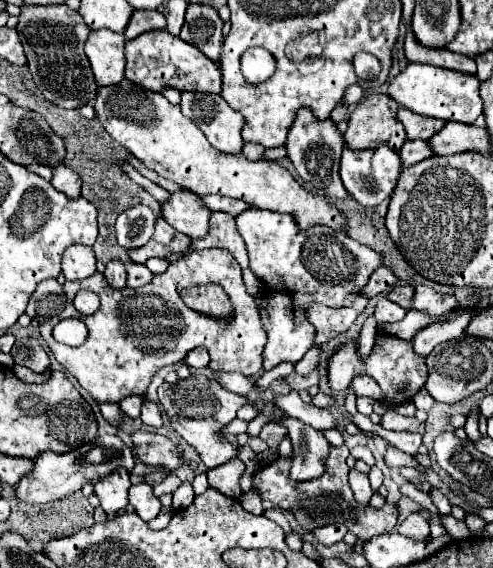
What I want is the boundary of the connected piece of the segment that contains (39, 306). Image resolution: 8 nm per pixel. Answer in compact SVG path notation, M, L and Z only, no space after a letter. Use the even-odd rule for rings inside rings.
M44 280L38 284L36 292L32 294L26 314L32 320L46 320L46 318L54 318L62 312L62 308L66 306L66 294L62 290L62 286L56 280Z

